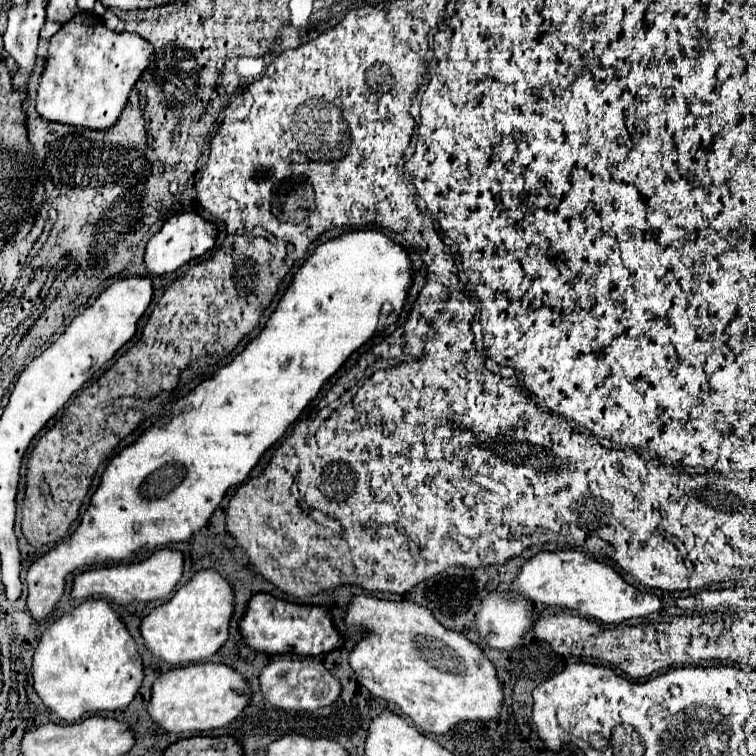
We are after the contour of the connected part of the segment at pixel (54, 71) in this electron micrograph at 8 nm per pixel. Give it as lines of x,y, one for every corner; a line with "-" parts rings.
77,13
65,23
49,43
49,57
37,87
37,113
45,121
77,125
93,131
107,131
113,127
129,99
129,93
143,71
149,67
153,45
137,33
113,33
89,13

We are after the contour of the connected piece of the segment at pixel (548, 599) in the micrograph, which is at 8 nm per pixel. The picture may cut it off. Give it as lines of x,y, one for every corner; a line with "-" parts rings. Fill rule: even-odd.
573,548
558,549
557,553
541,551
529,559
511,585
511,593
523,595
533,603
571,609
581,617
593,617
607,625
619,625
633,617
647,617
661,609
661,601
653,593
625,583
613,567

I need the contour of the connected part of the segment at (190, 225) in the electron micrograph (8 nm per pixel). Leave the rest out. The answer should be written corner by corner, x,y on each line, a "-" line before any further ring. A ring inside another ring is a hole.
177,213
177,215
171,215
165,221
165,225
161,227
161,231
155,233
149,239
147,253
145,253
145,267
153,275
171,273
171,271
179,269
181,265
189,263
191,259
197,259
197,257
205,255
209,249
213,249
215,239
217,239
217,227
215,227
213,221
207,221
201,215
197,215
197,213

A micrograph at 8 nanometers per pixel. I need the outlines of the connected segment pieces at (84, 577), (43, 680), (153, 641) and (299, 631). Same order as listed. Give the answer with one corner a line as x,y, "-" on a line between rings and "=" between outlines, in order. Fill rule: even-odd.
161,549
155,551
149,559
131,565
111,565
89,569
79,573
73,583
71,597
73,599
87,599
87,597
103,597
117,605
129,605
133,601
157,601
167,599
175,585
183,575
183,553
175,549
=
103,599
85,601
83,605
73,609
69,615
63,615
61,619
57,619
53,625
49,625
45,629
45,633
41,635
41,641
35,649
35,655
33,655
31,673
35,679
35,691
41,697
41,701
51,711
55,711
65,723
75,723
85,713
125,709
137,695
141,681
145,677
143,659
137,653
137,645
135,645
131,633
119,621
119,617
111,609
111,605
=
199,571
193,575
193,579
183,585
181,589
177,589
173,593
173,597
169,601
165,601
163,605
155,607
141,623
141,635
145,639
147,649
155,655
161,657
167,663
173,665
181,665
181,663
197,663
203,659
213,657
221,645
227,641
229,637
229,623
231,617
235,613
235,595
233,595
233,587
229,583
229,579
225,579
223,575
219,575
217,571
=
269,593
253,595
239,627
247,645
269,655
275,655
275,653
321,655
321,653
329,653
343,647
343,637
335,629
333,617
325,607
281,601

